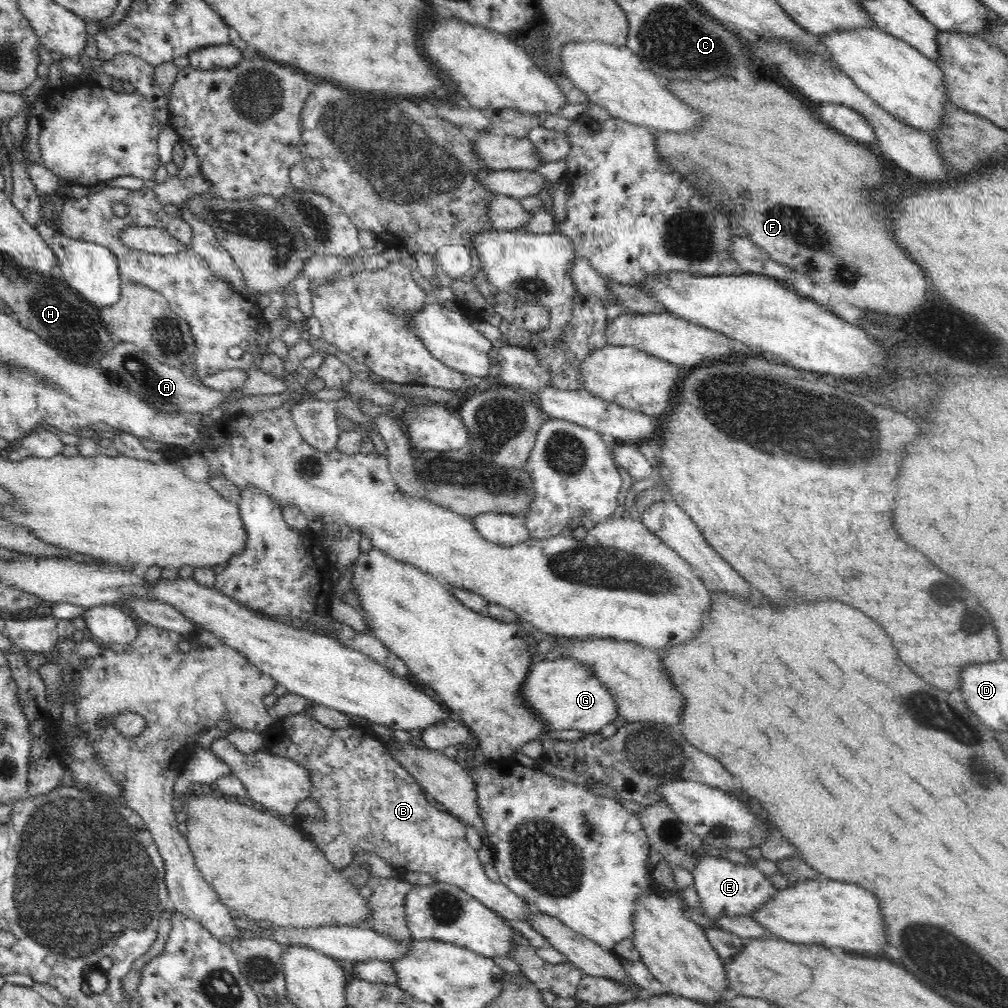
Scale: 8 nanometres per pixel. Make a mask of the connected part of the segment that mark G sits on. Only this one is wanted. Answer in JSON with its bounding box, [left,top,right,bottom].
[521,657,619,731]

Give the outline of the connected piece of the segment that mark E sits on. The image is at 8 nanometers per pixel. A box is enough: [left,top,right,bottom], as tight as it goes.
[691,855,778,921]

